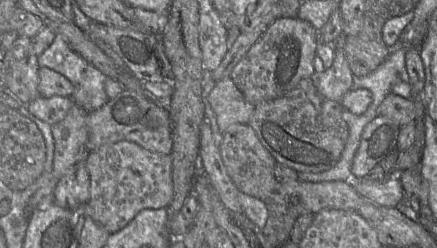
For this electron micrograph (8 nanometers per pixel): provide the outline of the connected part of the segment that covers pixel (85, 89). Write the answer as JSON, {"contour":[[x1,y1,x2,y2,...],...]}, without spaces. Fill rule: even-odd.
{"contour":[[60,34,38,56,38,63,65,76,74,86,74,103,86,111,94,111,109,100,105,90,108,76,74,52]]}

